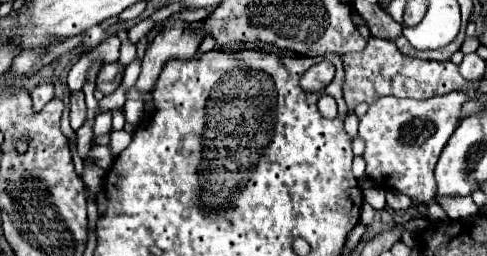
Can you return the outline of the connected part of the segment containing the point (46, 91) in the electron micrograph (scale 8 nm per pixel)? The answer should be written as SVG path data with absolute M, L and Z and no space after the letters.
M47 78L47 80L41 80L41 82L31 90L31 98L33 98L35 110L43 108L43 104L53 98L53 82L51 82L49 78Z

